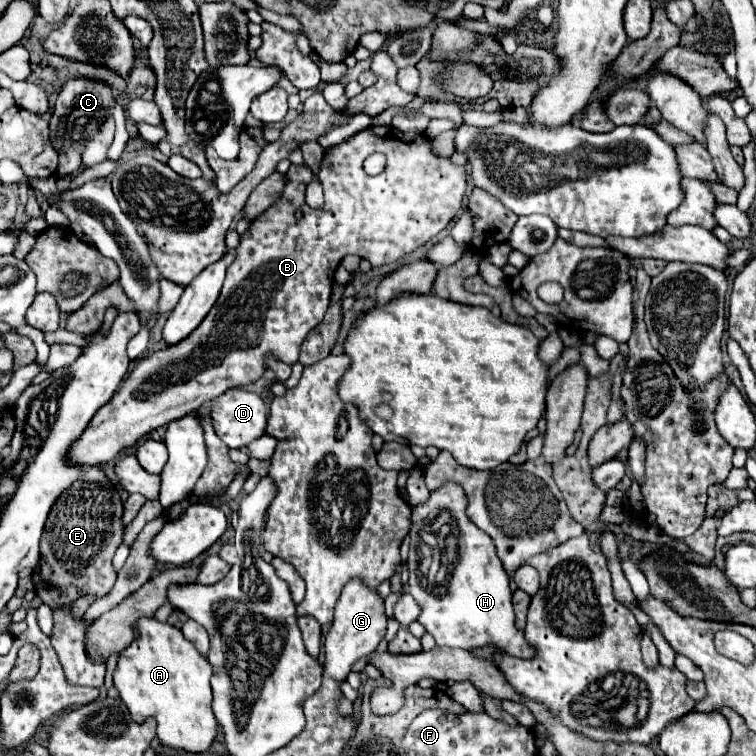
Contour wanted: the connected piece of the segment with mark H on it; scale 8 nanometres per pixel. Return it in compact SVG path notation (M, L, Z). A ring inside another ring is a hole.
M445 484L445 488L439 488L437 492L429 492L427 502L413 506L409 536L411 536L409 558L407 558L409 594L421 606L421 616L417 620L435 638L437 646L471 650L485 644L495 644L501 652L507 652L511 656L523 656L523 658L533 656L533 648L527 644L523 632L515 628L509 576L495 552L493 540L465 516L465 492L461 492L459 484ZM443 508L451 512L451 516L457 520L457 526L459 526L459 564L453 570L453 582L447 586L447 594L433 596L433 594L425 594L417 578L419 556L415 548L419 542L419 532L421 532L417 524L425 524L427 518L435 518L437 512Z

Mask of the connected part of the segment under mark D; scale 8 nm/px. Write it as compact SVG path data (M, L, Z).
M231 388L227 392L223 392L221 396L211 400L211 420L213 420L213 428L217 432L217 436L229 446L229 448L241 448L251 444L253 440L261 438L265 434L265 426L267 426L267 406L261 400L259 394L243 390L243 388Z

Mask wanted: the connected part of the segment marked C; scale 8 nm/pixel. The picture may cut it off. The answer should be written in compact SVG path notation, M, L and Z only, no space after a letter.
M79 76L79 78L67 80L61 86L55 110L49 118L49 130L51 130L51 136L53 136L53 146L59 152L59 168L57 168L59 178L79 170L81 154L85 150L85 144L99 132L101 124L105 122L105 118L109 114L109 106L113 102L115 102L113 88L103 80Z

